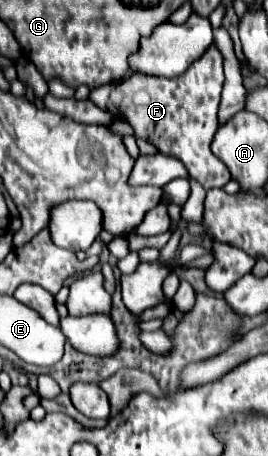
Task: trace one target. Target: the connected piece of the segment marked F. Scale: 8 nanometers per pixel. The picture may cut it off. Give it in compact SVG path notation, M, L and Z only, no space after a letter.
M212 44L182 77L166 79L134 73L120 83L92 89L88 99L100 109L110 111L114 117L128 121L134 129L134 135L152 143L162 155L180 159L190 179L198 181L208 191L230 181L226 165L222 165L222 161L218 161L218 157L214 157L210 151L210 141L214 137L214 131L218 129L222 85L222 55Z

